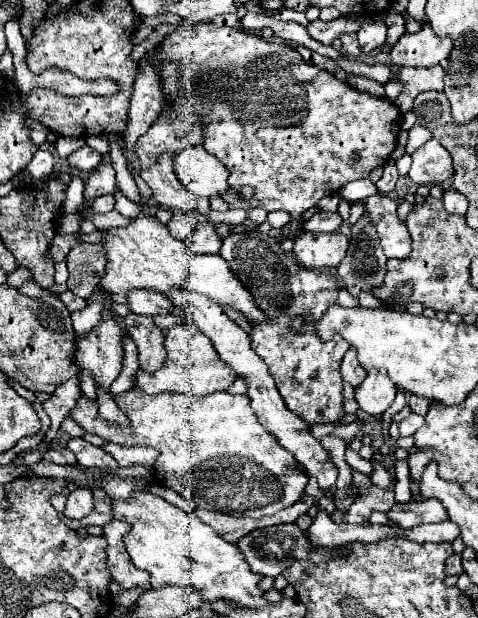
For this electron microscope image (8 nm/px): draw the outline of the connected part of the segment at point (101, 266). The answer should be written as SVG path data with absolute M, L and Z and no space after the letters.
M79 243L67 255L69 289L87 299L105 275L105 249L101 243Z

